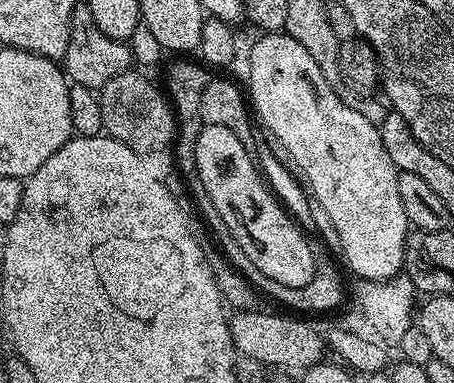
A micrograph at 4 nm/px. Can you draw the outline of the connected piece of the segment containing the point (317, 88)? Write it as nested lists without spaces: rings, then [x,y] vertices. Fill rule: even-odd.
[[[266,32],[258,37],[262,38],[256,39],[250,50],[248,90],[257,121],[274,133],[298,165],[297,173],[306,177],[305,185],[317,209],[330,217],[351,272],[368,282],[397,278],[404,266],[408,223],[404,204],[400,204],[399,171],[384,152],[381,129],[336,96],[324,80],[320,64],[290,34]]]

